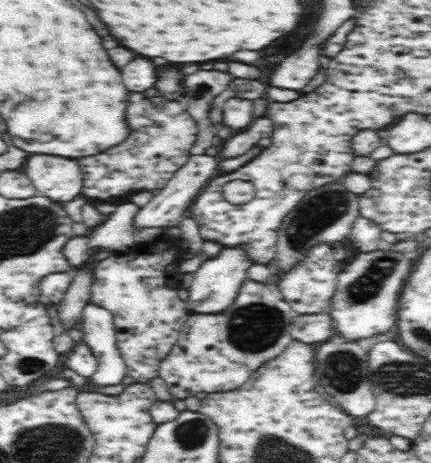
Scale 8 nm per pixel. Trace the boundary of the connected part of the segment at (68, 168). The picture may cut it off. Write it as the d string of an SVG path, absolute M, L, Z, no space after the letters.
M32 155L24 163L24 173L41 197L54 202L77 204L81 200L84 178L76 160L48 155Z

